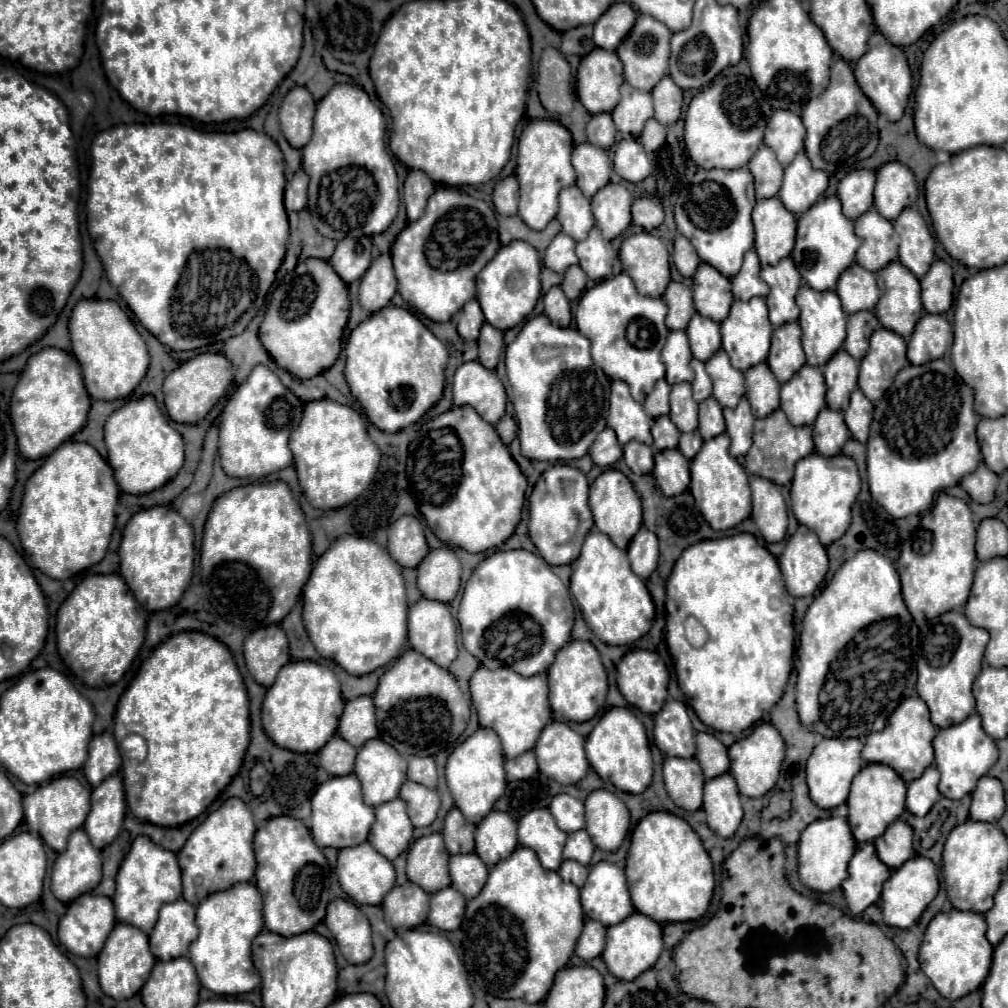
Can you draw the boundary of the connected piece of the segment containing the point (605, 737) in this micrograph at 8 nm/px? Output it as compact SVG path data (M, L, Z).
M611 707L585 739L585 751L595 773L619 791L643 793L653 777L653 761L643 723L627 707Z

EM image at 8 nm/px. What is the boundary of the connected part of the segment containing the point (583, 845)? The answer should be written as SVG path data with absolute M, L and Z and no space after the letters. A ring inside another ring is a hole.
M575 831L571 835L567 835L567 843L563 849L563 859L573 859L577 863L589 865L591 857L593 857L595 845L591 843L591 837L587 835L587 831Z

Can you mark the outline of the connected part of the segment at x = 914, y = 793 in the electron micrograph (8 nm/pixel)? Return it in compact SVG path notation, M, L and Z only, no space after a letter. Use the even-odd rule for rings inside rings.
M927 767L927 771L923 771L923 775L919 779L913 779L907 785L907 809L917 815L923 817L933 803L939 799L939 791L937 791L937 783L939 783L939 771L937 767Z

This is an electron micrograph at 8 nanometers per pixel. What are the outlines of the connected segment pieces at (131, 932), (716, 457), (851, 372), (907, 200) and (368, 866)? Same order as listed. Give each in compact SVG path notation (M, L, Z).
M117 923L115 931L111 931L103 951L99 953L97 975L99 975L99 983L101 983L103 993L107 993L113 999L129 999L129 997L133 997L143 987L143 983L145 983L147 975L151 973L153 965L155 965L155 957L149 951L147 935L143 931L139 931L137 927Z
M717 435L703 443L699 455L691 461L691 485L689 491L695 497L695 505L703 513L705 521L715 531L727 531L739 525L743 519L751 515L751 489L745 469L739 465L737 459L729 455L729 435Z
M839 349L825 365L825 383L827 383L827 407L835 411L845 411L849 403L851 391L857 387L857 371L859 363L847 355L847 351Z
M893 161L877 169L875 207L885 219L889 221L897 219L899 211L915 205L915 199L917 199L917 183L909 167Z
M361 843L355 847L345 847L337 857L337 877L341 889L357 903L357 905L381 905L383 897L395 885L395 869L389 859L383 859L369 843Z

